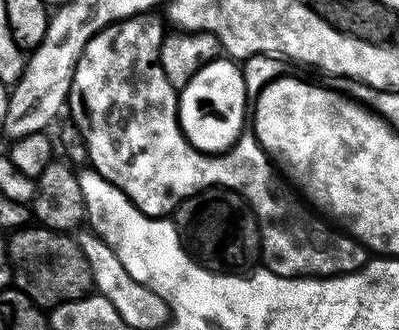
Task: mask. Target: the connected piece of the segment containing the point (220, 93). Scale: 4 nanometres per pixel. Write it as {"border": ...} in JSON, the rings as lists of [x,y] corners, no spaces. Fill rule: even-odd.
{"border":[[[228,56],[207,61],[192,75],[187,87],[181,91],[180,124],[187,134],[188,141],[200,152],[206,152],[208,155],[226,154],[245,133],[246,112],[248,110],[249,113],[250,100],[248,104],[248,88],[239,67],[241,68],[241,65]]]}

